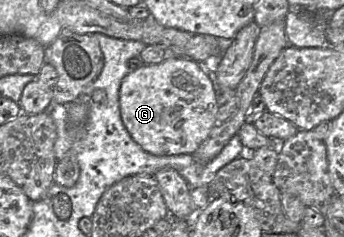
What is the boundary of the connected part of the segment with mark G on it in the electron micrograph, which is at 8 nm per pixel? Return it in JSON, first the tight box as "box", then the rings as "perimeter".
{"box":[119,58,217,156],"perimeter":[[[188,58],[145,64],[129,72],[119,89],[124,126],[146,152],[156,156],[192,155],[217,125],[217,99],[206,70]]]}

